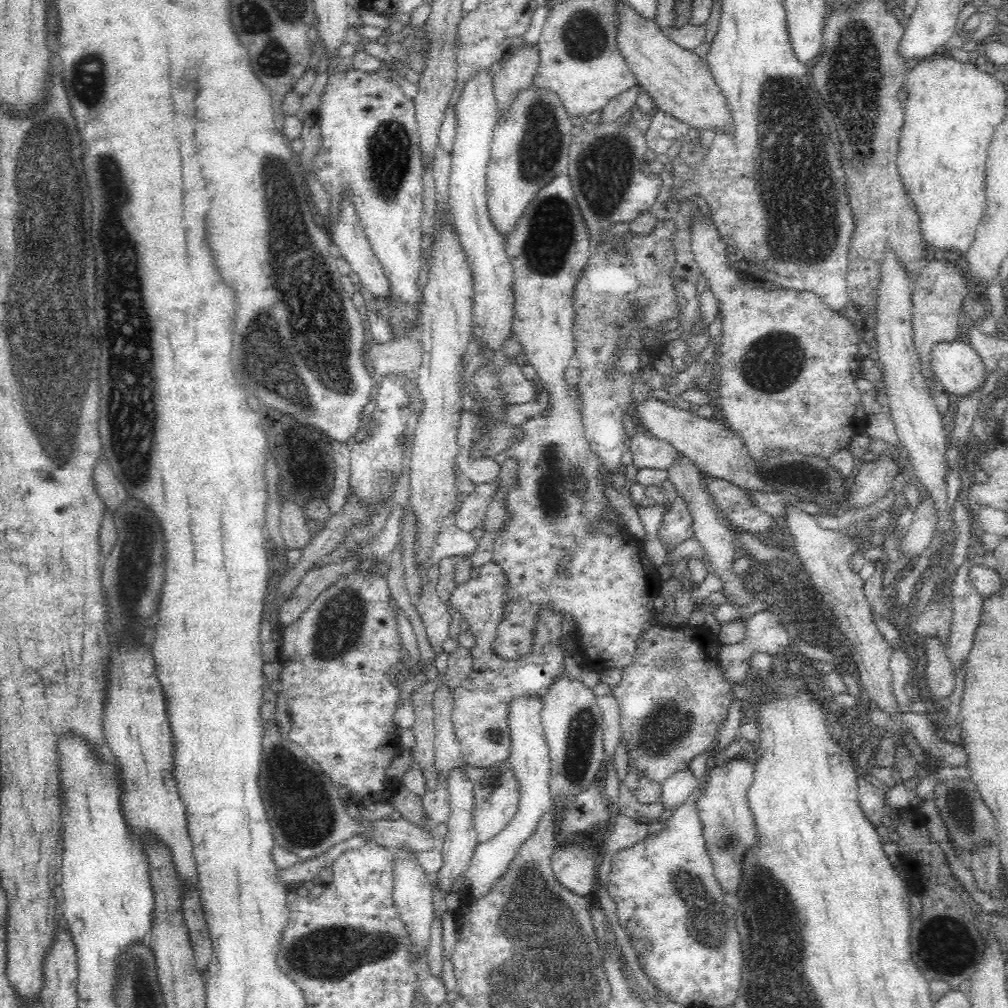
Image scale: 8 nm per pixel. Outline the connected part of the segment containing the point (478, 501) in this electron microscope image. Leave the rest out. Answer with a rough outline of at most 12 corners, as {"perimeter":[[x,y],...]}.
{"perimeter":[[499,478],[466,494],[456,527],[470,533],[482,524],[500,490]]}

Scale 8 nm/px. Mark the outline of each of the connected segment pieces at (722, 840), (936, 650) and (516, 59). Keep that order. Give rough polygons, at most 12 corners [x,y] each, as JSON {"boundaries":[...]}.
{"boundaries":[[[753,761],[707,774],[696,810],[713,873],[738,892],[758,840],[746,792]],[[924,637],[924,678],[935,699],[954,688],[942,641]],[[519,48],[493,76],[502,117],[533,84],[540,48]]]}

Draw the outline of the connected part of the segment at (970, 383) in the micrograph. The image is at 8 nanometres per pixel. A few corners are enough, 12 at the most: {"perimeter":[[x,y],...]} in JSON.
{"perimeter":[[959,338],[934,344],[931,369],[959,397],[982,387],[980,355]]}

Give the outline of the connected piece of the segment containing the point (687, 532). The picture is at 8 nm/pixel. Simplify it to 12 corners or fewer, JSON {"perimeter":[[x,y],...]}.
{"perimeter":[[684,499],[667,509],[657,536],[666,550],[693,537]]}

